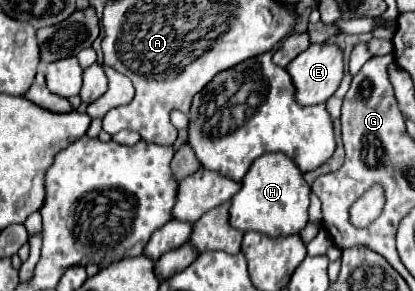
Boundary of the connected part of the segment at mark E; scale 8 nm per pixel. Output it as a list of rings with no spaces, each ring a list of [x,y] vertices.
[[[312,44],[308,50],[298,54],[290,66],[286,68],[294,82],[294,98],[300,106],[312,106],[312,104],[324,104],[340,86],[340,80],[344,76],[344,62],[342,52],[336,44]]]

